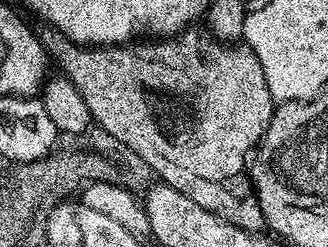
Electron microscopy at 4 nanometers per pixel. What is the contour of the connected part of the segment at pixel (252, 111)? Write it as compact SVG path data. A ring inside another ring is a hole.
M190 27L168 39L161 39L158 45L133 45L137 43L122 43L119 45L106 45L104 47L82 47L76 41L71 41L67 37L52 35L45 37L43 44L47 50L48 56L57 60L57 65L62 74L69 78L69 81L83 95L83 103L89 108L89 116L109 137L114 137L118 141L118 146L124 147L132 156L138 157L151 167L151 171L164 184L171 186L175 191L187 195L199 207L211 211L215 216L221 217L224 221L229 221L241 229L250 231L261 231L266 228L267 222L261 202L256 196L251 195L251 185L245 182L245 177L241 172L245 169L245 156L252 151L258 144L264 142L265 132L269 129L269 124L273 118L275 102L271 91L267 91L267 79L263 76L263 67L259 63L256 55L249 50L248 45L244 43L226 43L217 40L212 33L204 28Z

